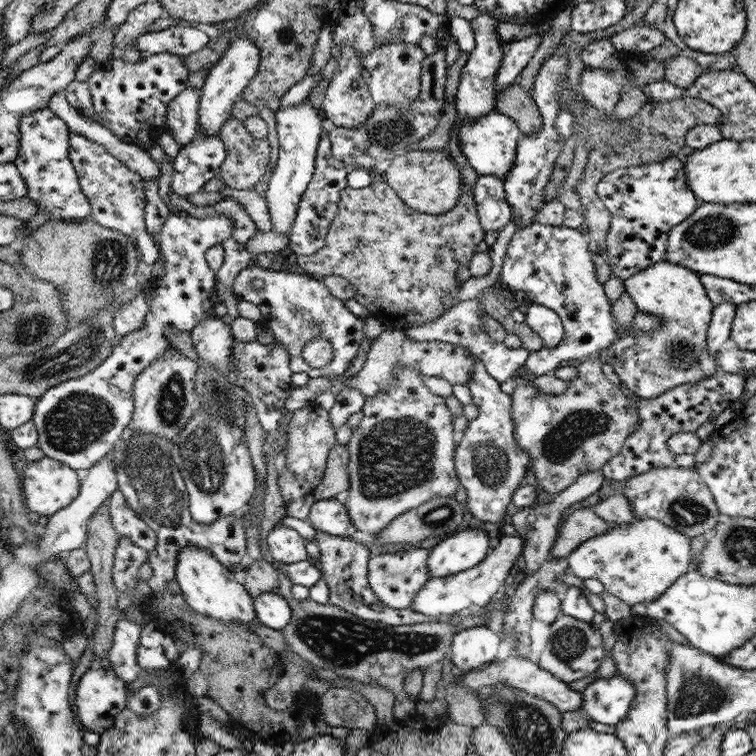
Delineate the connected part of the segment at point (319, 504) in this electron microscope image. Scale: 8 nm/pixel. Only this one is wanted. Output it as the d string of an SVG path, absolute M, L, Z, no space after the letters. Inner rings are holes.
M343 497L316 501L312 504L306 521L314 529L330 536L341 536L352 527L343 504Z

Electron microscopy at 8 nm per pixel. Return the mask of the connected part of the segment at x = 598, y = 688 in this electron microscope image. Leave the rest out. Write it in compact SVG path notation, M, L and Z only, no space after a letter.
M624 675L596 679L582 692L582 711L589 719L602 724L622 722L636 698L636 685Z

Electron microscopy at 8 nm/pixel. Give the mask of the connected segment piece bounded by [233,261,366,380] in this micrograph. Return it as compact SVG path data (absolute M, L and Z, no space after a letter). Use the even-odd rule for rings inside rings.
M254 261L249 267L244 268L239 276L236 276L233 289L238 299L252 302L260 308L263 318L258 321L258 324L270 329L270 332L274 334L274 341L280 342L288 350L290 370L293 373L305 372L307 379L326 377L333 380L335 376L344 374L352 366L364 336L366 322L348 310L344 301L334 297L321 278L305 275L292 266L260 268ZM254 278L264 280L267 286L266 292L256 293L250 288L250 282ZM325 326L330 333L329 341L333 346L334 357L326 367L314 368L304 360L304 343L312 339L314 334L320 334L325 330Z

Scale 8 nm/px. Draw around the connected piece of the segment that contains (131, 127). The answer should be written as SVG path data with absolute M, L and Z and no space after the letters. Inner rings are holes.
M169 53L148 54L137 64L112 56L87 80L91 107L98 120L102 118L101 124L121 142L139 145L137 137L141 131L160 137L166 126L168 104L187 90L189 74L182 58Z

